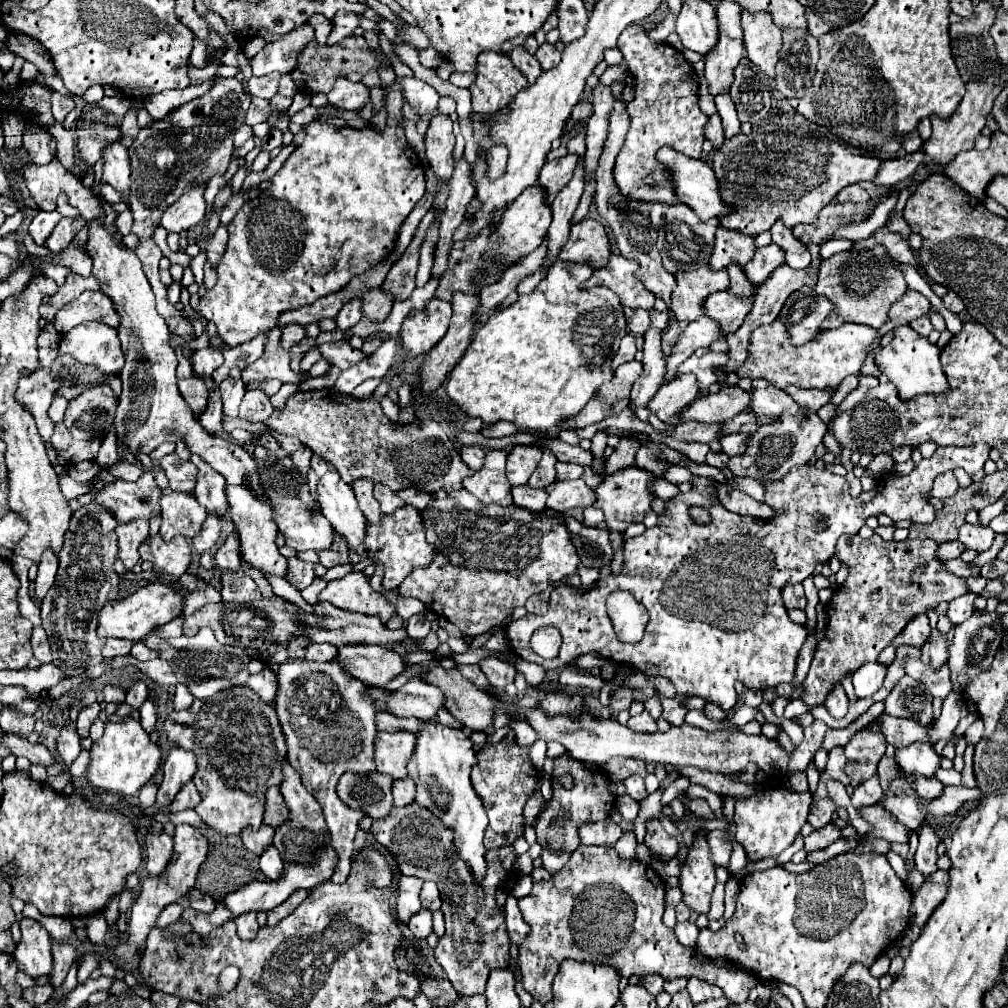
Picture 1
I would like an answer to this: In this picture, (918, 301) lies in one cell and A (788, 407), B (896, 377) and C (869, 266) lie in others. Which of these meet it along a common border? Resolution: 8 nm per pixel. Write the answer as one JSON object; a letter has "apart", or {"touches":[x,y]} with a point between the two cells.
{"A":"apart","B":{"touches":[901,325]},"C":{"touches":[894,303]}}

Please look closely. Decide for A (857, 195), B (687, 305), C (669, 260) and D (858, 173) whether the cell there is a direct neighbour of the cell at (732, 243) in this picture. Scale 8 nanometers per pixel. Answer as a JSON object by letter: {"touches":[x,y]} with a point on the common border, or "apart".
{"A":"apart","B":{"touches":[716,269]},"C":{"touches":[713,244]},"D":{"touches":[737,229]}}

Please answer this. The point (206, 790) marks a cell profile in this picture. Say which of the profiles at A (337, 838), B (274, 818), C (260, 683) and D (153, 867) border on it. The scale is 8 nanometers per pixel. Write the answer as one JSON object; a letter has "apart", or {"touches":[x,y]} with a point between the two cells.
{"A":{"touches":[281,731]},"B":{"touches":[265,800]},"C":{"touches":[258,695]},"D":"apart"}

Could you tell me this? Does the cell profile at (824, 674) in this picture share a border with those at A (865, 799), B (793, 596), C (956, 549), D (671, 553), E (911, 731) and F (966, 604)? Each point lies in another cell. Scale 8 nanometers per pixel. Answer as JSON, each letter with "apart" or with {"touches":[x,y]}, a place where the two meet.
{"A":"apart","B":"apart","C":{"touches":[937,554]},"D":{"touches":[840,537]},"E":"apart","F":{"touches":[958,597]}}

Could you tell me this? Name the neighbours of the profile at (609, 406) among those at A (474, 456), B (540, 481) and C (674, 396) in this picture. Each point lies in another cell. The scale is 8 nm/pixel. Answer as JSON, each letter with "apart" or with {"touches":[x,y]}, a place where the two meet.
{"A":"apart","B":"apart","C":"apart"}

